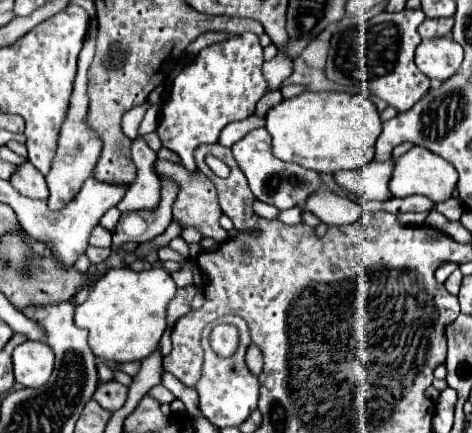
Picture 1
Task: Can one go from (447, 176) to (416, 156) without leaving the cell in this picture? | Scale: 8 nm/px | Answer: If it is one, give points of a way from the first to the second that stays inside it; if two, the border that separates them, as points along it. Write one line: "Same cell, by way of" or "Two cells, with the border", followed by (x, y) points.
Same cell, by way of (426, 171)

